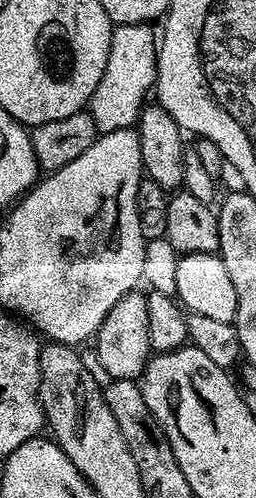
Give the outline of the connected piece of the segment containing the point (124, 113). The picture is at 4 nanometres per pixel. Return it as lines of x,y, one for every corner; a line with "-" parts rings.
117,24
111,30
109,58
105,62
105,74
93,90
89,111
95,123
96,133
135,128
145,101
152,95
157,78
159,44
157,32
151,24

